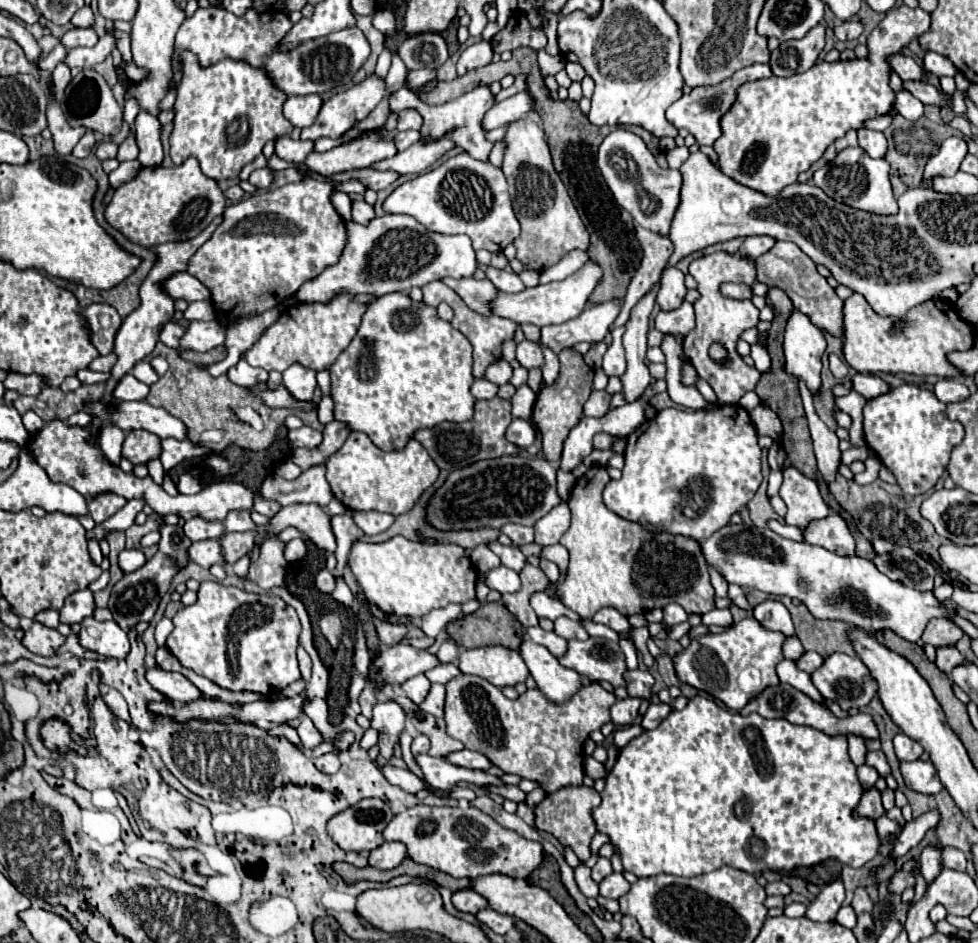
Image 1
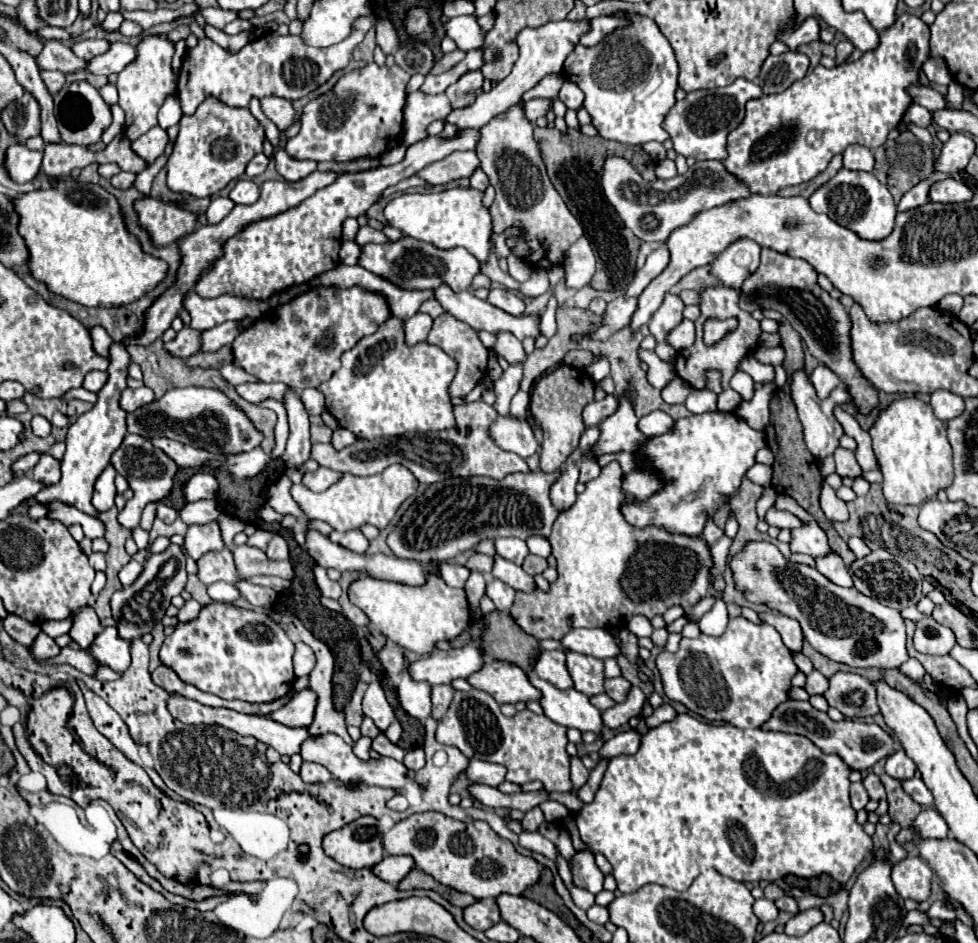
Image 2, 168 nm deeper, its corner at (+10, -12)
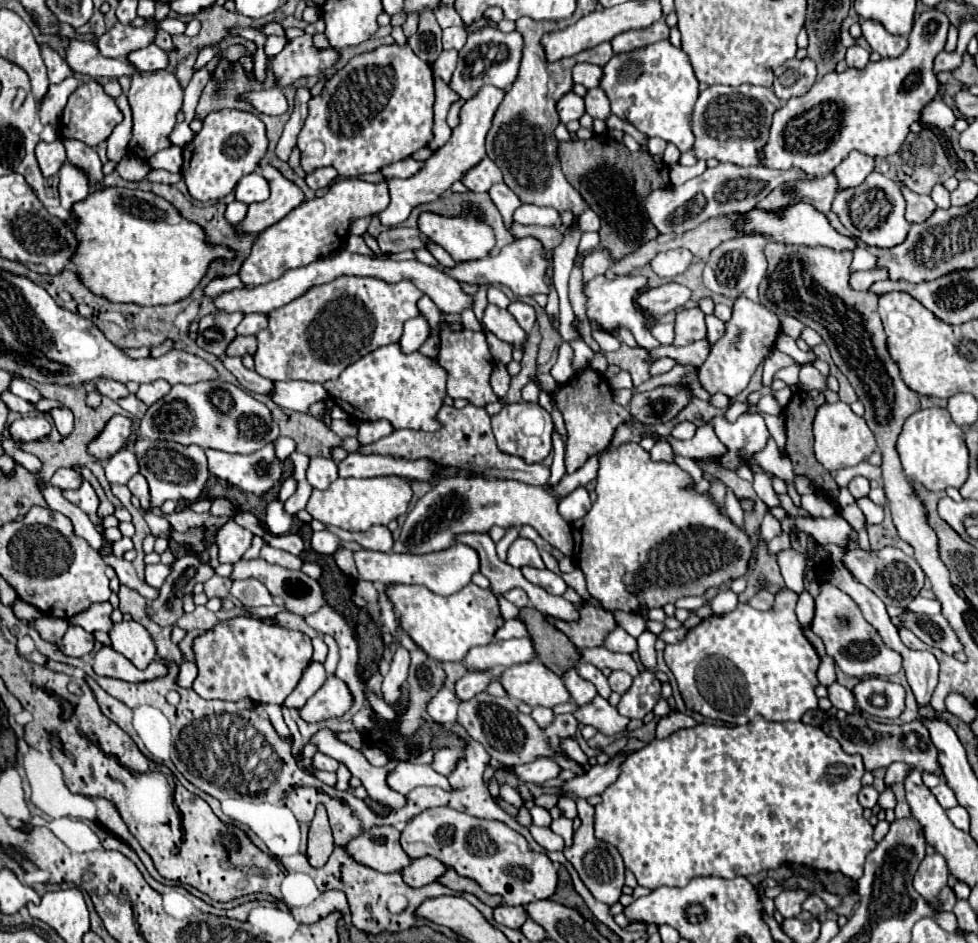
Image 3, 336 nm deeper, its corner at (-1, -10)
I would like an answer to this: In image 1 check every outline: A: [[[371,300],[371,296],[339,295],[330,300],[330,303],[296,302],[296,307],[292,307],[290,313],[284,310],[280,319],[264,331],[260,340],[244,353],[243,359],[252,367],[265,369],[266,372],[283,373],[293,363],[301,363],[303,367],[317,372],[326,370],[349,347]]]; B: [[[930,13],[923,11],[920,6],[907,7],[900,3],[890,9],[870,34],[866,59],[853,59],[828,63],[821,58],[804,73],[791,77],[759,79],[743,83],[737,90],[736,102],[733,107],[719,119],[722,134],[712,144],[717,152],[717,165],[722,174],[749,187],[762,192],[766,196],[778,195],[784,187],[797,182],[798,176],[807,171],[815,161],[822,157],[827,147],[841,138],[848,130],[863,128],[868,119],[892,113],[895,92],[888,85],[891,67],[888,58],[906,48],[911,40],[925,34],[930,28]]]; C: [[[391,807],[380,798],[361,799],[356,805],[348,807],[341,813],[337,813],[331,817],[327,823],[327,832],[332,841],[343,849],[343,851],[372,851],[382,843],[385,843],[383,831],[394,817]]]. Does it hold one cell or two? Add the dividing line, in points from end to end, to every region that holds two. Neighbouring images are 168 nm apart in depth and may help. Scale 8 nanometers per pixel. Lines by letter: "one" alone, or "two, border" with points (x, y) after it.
A: one
B: one
C: one

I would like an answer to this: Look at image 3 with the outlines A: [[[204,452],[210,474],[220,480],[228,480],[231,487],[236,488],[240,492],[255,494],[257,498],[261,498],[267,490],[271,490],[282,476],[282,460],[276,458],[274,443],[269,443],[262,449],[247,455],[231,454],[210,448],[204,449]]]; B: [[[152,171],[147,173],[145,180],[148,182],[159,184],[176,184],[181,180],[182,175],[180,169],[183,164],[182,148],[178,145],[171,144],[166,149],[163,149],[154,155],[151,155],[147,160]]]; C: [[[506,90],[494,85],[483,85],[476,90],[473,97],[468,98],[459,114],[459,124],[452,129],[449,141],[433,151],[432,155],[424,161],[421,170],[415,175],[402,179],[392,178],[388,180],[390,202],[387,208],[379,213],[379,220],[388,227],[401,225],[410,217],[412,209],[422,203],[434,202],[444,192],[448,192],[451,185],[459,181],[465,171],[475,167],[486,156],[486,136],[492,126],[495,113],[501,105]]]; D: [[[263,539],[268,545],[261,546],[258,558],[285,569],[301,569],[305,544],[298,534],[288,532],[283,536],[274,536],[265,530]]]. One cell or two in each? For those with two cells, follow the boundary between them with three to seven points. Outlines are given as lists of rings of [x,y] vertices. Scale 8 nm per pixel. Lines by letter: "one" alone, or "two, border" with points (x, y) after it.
A: one
B: two, border (152, 170), (156, 168), (179, 172)
C: one
D: two, border (268, 544), (270, 543), (280, 549), (300, 555)

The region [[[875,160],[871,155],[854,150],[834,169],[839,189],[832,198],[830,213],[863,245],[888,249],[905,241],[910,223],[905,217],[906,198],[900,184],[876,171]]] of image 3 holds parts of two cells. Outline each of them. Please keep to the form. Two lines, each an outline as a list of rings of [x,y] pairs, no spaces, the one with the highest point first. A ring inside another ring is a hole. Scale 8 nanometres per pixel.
[[[851,151],[843,163],[834,169],[839,189],[861,185],[867,175],[876,170],[875,160],[876,158],[866,155],[862,151]]]
[[[876,170],[867,175],[861,185],[838,189],[832,198],[830,213],[862,244],[888,249],[905,241],[910,223],[905,217],[906,198],[900,184]]]

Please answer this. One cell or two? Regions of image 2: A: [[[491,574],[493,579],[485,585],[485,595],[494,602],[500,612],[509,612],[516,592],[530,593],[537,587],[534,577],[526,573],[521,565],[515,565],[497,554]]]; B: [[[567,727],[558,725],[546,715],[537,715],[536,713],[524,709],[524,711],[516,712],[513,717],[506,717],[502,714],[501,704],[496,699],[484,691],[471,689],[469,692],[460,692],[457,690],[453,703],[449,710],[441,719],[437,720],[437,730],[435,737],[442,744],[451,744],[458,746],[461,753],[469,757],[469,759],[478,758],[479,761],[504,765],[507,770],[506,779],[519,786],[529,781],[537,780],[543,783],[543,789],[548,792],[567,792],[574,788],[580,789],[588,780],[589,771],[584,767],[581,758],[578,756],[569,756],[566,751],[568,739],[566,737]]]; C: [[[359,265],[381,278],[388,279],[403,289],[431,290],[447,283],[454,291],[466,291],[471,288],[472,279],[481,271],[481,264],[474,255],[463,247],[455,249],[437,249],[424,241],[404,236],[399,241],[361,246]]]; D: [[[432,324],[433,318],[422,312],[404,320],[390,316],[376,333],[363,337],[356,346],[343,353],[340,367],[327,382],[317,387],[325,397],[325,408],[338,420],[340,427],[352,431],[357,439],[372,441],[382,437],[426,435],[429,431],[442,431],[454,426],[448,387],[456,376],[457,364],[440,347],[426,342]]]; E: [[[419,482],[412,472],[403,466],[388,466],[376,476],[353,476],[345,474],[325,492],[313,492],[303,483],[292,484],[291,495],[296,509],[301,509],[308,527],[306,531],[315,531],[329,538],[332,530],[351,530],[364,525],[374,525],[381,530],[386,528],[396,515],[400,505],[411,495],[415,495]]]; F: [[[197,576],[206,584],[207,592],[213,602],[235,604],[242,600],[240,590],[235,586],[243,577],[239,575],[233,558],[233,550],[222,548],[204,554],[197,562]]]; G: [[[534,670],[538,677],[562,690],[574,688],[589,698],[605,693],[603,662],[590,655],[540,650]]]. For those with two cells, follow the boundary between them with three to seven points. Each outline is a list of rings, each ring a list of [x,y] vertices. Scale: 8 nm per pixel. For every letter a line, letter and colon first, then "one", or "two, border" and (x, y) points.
A: two, border (493, 578), (499, 578), (517, 591)
B: two, border (570, 757), (568, 759), (570, 782), (573, 787)
C: one
D: two, border (402, 320), (403, 339), (409, 345), (421, 341), (425, 342)
E: two, border (306, 521), (309, 519), (323, 519), (333, 529)
F: two, border (234, 584), (224, 580), (217, 580), (207, 586)
G: two, border (566, 651), (564, 653), (564, 661), (572, 679), (573, 687)

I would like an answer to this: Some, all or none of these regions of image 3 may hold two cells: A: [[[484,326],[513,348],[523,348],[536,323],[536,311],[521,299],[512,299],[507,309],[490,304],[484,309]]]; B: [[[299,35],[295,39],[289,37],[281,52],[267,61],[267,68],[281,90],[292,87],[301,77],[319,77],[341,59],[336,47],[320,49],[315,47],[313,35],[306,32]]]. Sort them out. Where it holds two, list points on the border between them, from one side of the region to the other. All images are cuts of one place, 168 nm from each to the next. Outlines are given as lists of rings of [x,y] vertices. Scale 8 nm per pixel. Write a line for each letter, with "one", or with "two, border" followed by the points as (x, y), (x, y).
A: two, border (507, 308), (516, 322), (528, 333)
B: one

